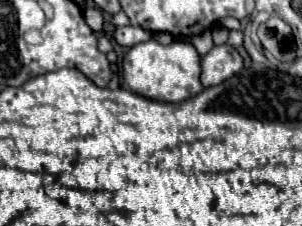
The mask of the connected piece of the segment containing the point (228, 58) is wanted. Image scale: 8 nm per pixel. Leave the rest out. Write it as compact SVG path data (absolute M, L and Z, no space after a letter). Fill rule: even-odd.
M227 44L213 46L205 56L201 56L201 84L205 88L221 84L229 76L235 76L243 68L239 52Z

